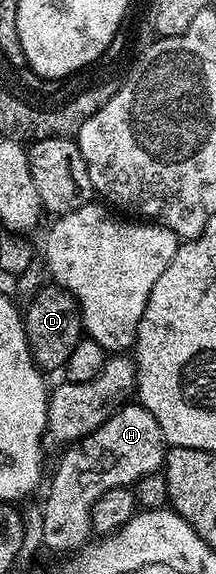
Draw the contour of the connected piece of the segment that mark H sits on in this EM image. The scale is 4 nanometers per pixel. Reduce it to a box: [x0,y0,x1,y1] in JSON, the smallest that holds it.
[41,403,165,551]

